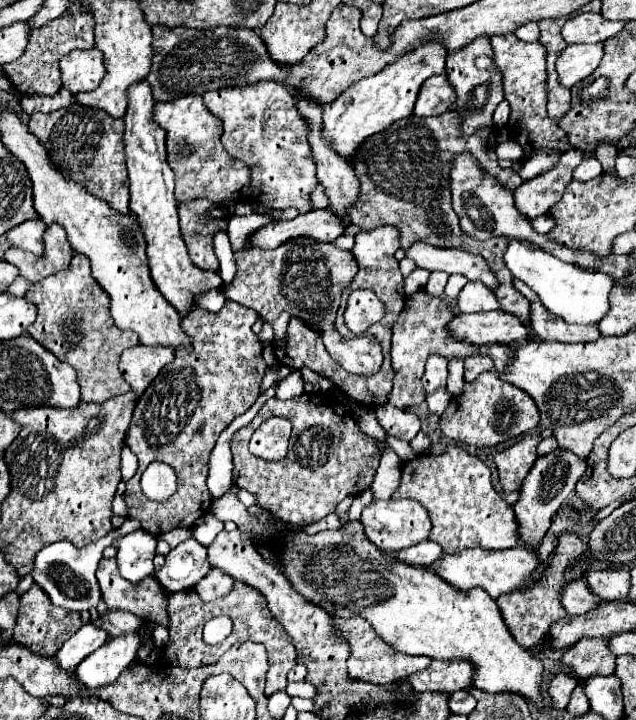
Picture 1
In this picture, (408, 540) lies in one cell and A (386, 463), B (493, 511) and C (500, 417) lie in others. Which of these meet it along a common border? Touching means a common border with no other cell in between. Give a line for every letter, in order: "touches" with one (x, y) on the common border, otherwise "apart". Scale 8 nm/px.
A: touches (382, 499)
B: touches (422, 506)
C: apart

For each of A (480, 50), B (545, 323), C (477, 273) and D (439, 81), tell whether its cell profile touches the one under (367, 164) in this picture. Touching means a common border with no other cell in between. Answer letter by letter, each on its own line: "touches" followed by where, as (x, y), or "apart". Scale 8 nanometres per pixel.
A: touches (460, 129)
B: touches (530, 322)
C: touches (462, 250)
D: touches (432, 115)

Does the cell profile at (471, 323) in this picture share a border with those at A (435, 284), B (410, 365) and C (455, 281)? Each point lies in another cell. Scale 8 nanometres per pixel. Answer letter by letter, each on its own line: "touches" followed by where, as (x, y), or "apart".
A: apart
B: touches (468, 341)
C: apart

